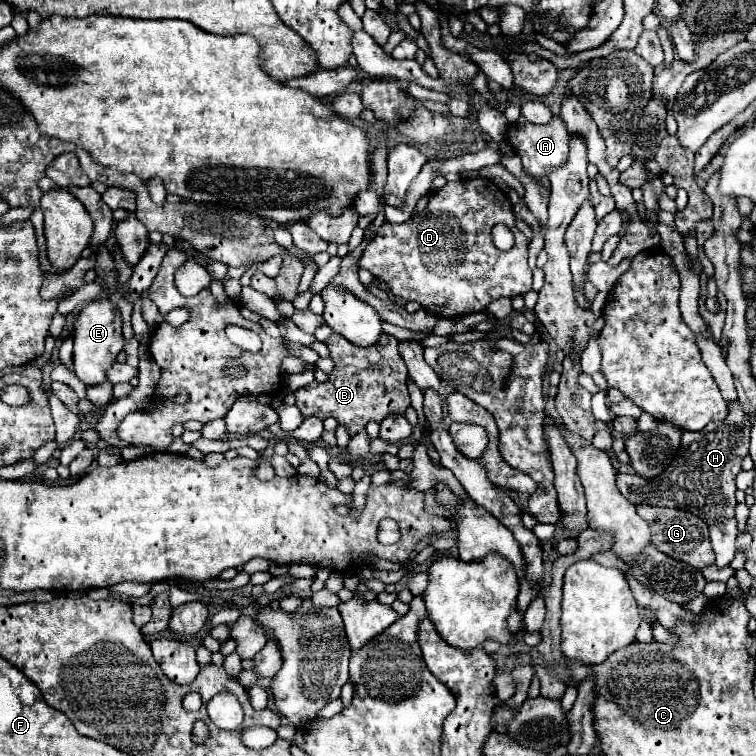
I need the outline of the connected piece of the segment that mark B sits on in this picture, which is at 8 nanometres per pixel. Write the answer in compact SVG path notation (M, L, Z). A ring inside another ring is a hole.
M332 333L325 344L334 361L332 373L328 373L326 383L312 383L294 393L296 407L302 417L318 417L328 419L334 417L340 425L344 425L354 437L364 431L368 421L380 423L388 415L404 413L410 407L410 397L406 389L406 365L398 353L398 341L388 335L388 343L378 343L372 347L358 347L346 341L342 335Z

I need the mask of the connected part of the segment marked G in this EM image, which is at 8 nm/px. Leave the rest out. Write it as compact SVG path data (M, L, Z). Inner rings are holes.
M638 505L638 515L650 525L652 543L662 553L688 563L694 569L704 569L714 563L714 551L708 541L708 527L706 523L684 509L668 509L668 507L654 507L654 505Z

